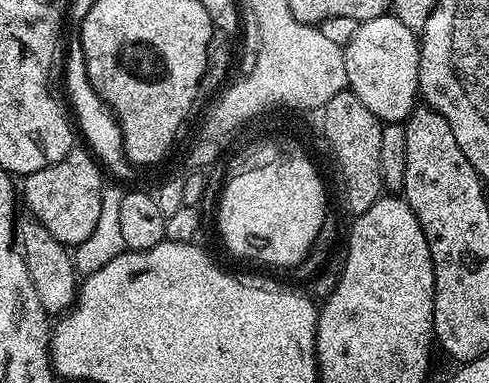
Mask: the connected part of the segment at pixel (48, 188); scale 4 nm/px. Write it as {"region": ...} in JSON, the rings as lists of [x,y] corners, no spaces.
{"region":[[[73,146],[62,162],[46,166],[37,172],[23,177],[22,204],[29,208],[31,219],[37,220],[58,242],[65,246],[75,246],[86,242],[98,226],[98,214],[102,210],[102,194],[106,181],[102,177],[102,168],[96,157],[84,146]]]}

